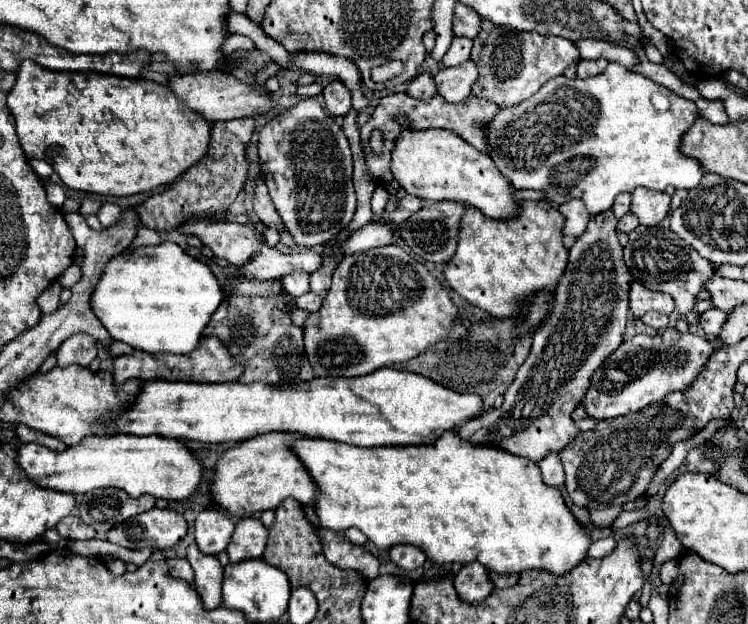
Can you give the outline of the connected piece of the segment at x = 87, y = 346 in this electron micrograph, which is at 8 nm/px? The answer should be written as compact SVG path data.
M77 333L63 341L55 355L59 367L67 367L73 363L87 367L97 357L97 341L85 333Z

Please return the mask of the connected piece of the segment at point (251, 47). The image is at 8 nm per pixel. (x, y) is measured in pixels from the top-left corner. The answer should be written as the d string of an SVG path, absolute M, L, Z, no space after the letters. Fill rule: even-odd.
M231 35L225 45L223 45L223 51L227 55L239 51L239 53L251 53L251 51L257 51L257 45L249 39L249 37L243 37L243 35Z

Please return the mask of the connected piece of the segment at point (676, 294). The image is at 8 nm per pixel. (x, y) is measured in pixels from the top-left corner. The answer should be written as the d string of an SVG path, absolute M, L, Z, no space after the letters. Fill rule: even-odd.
M639 225L629 233L625 245L625 263L635 281L641 281L647 289L669 293L675 299L675 307L681 315L693 313L697 305L697 295L705 289L705 283L713 277L713 263L703 259L691 245L681 241L669 227L645 227Z

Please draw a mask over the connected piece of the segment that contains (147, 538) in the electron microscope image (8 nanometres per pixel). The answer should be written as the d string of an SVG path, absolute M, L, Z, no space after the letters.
M149 509L113 527L107 539L127 549L167 549L177 545L187 533L187 523L175 509Z

